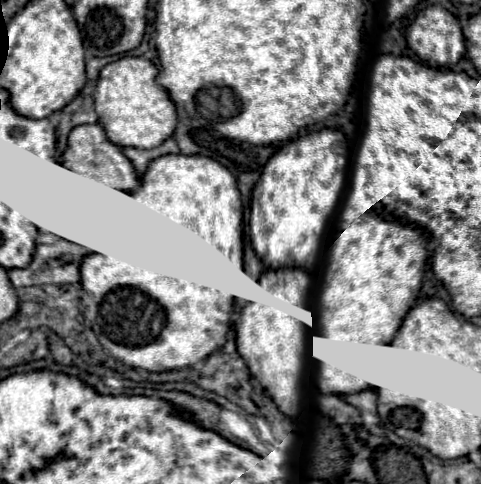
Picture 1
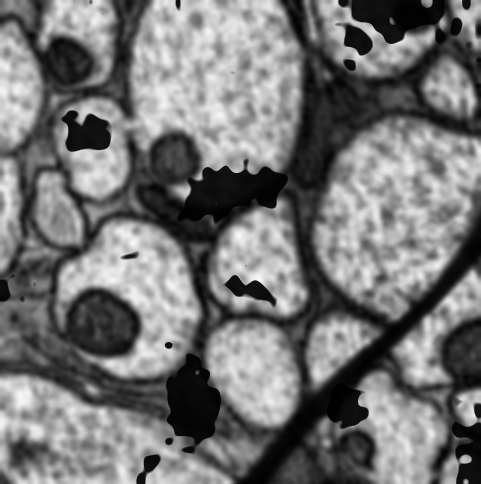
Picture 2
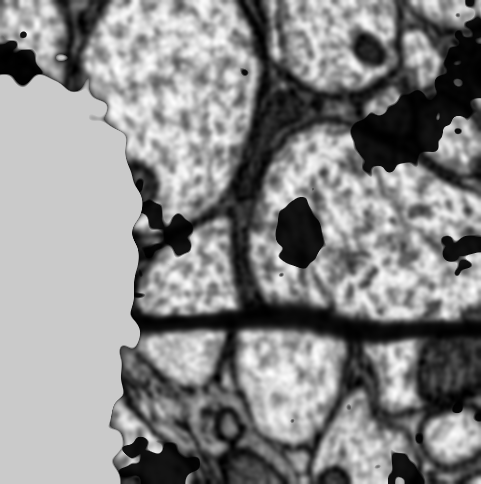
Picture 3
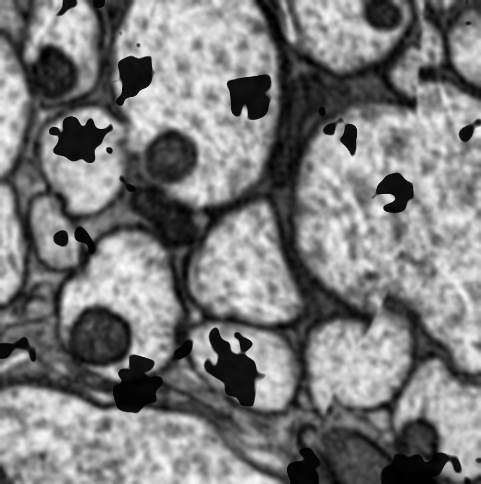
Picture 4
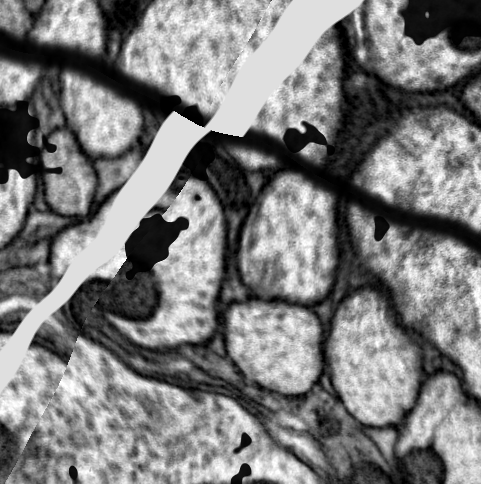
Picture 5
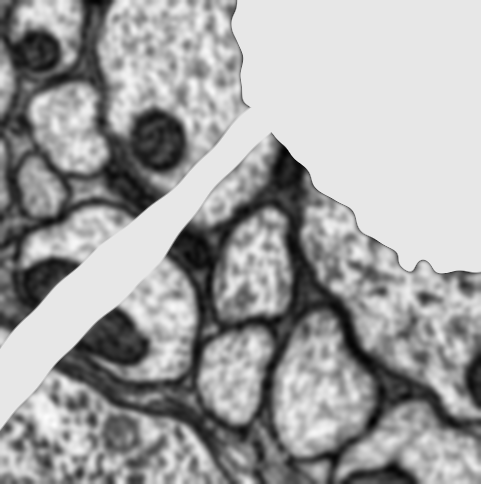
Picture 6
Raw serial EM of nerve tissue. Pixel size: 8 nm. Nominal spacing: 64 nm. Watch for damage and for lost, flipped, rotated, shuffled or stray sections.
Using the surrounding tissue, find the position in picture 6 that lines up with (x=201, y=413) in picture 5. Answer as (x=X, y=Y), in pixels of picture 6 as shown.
(x=163, y=436)

